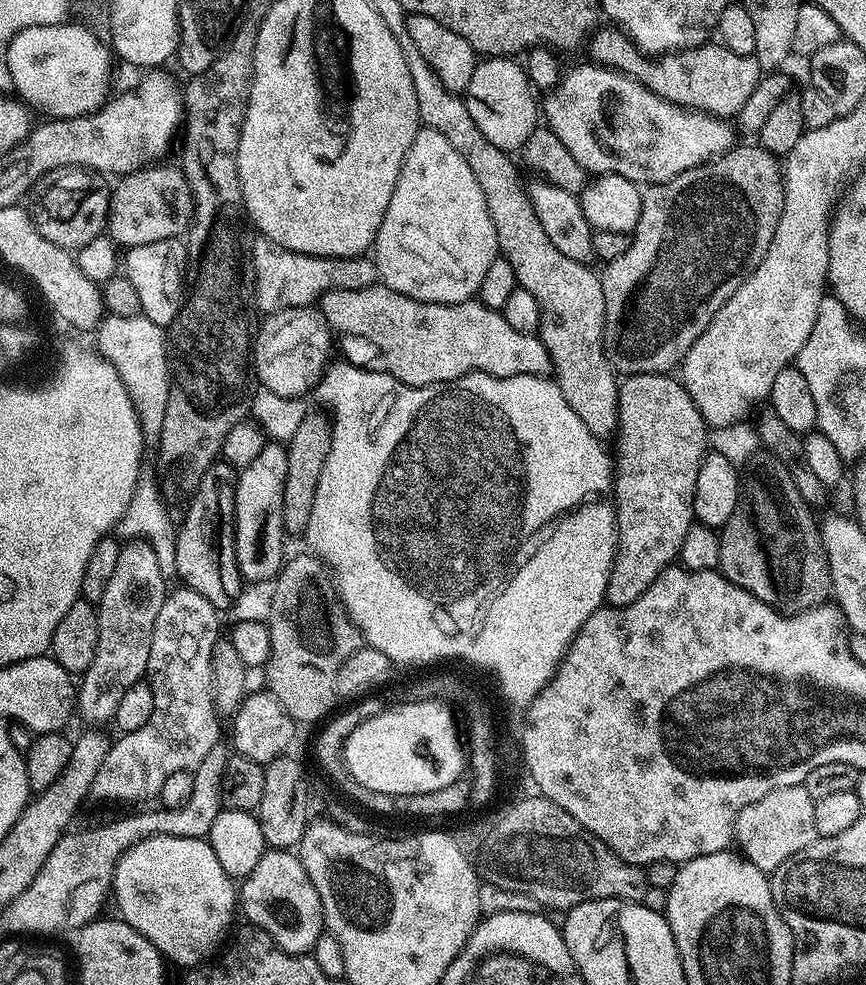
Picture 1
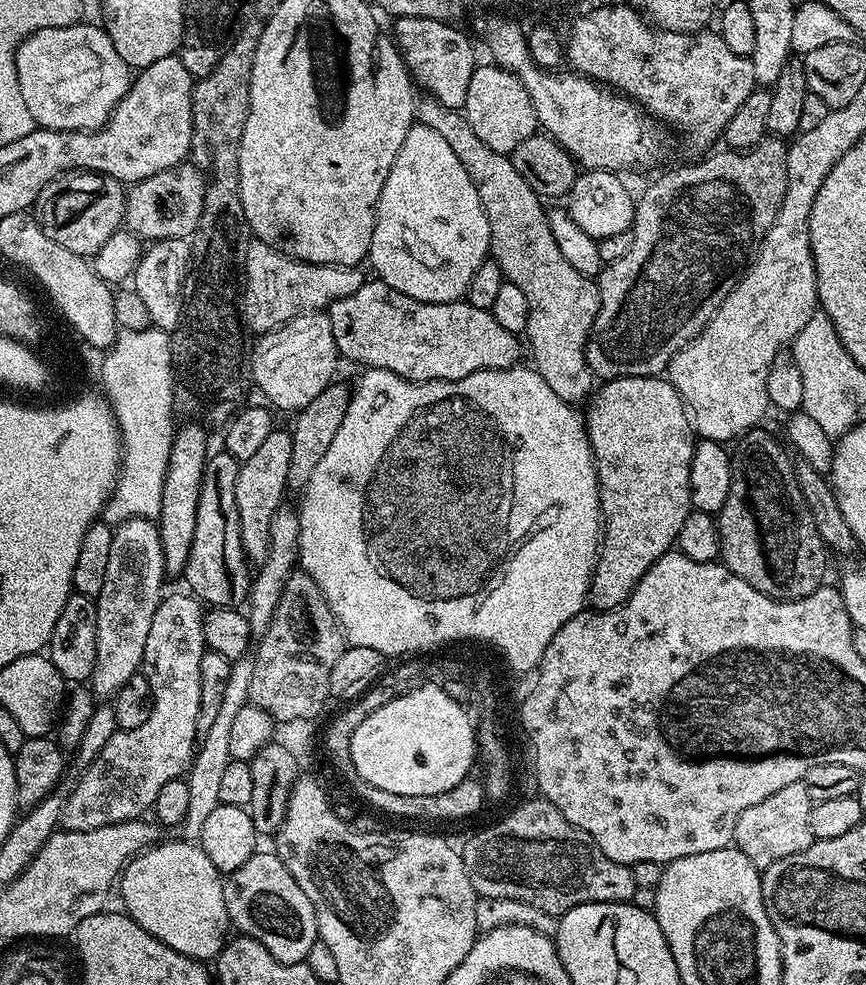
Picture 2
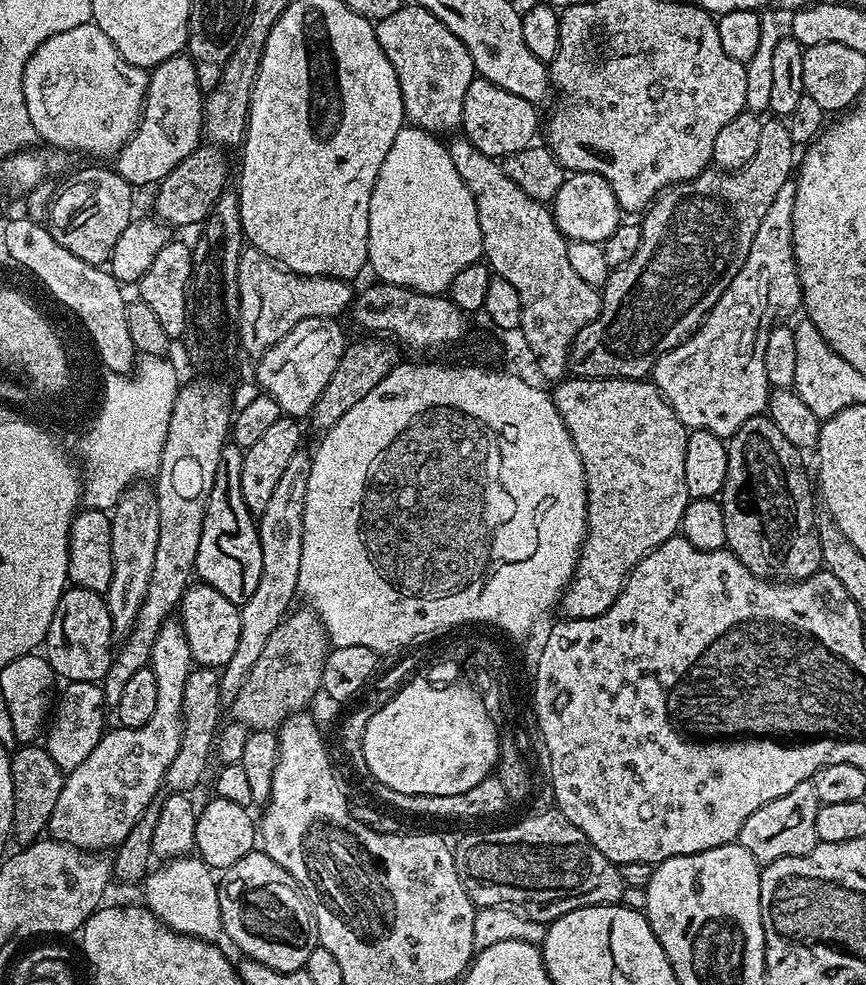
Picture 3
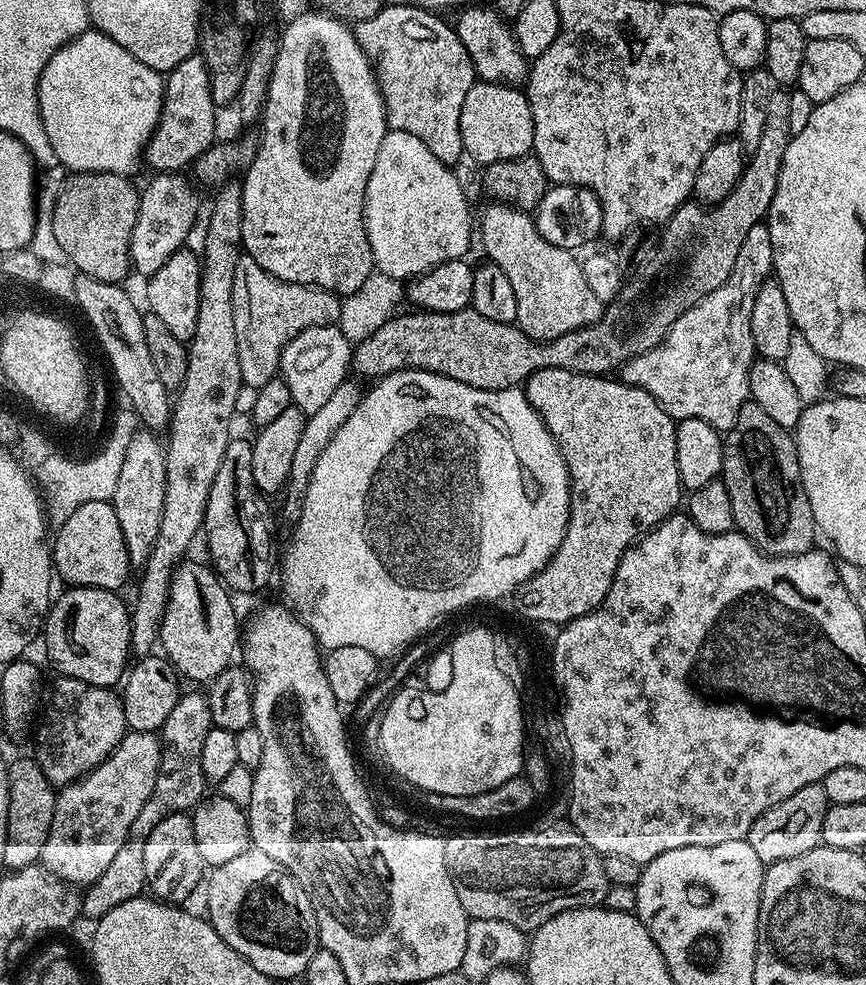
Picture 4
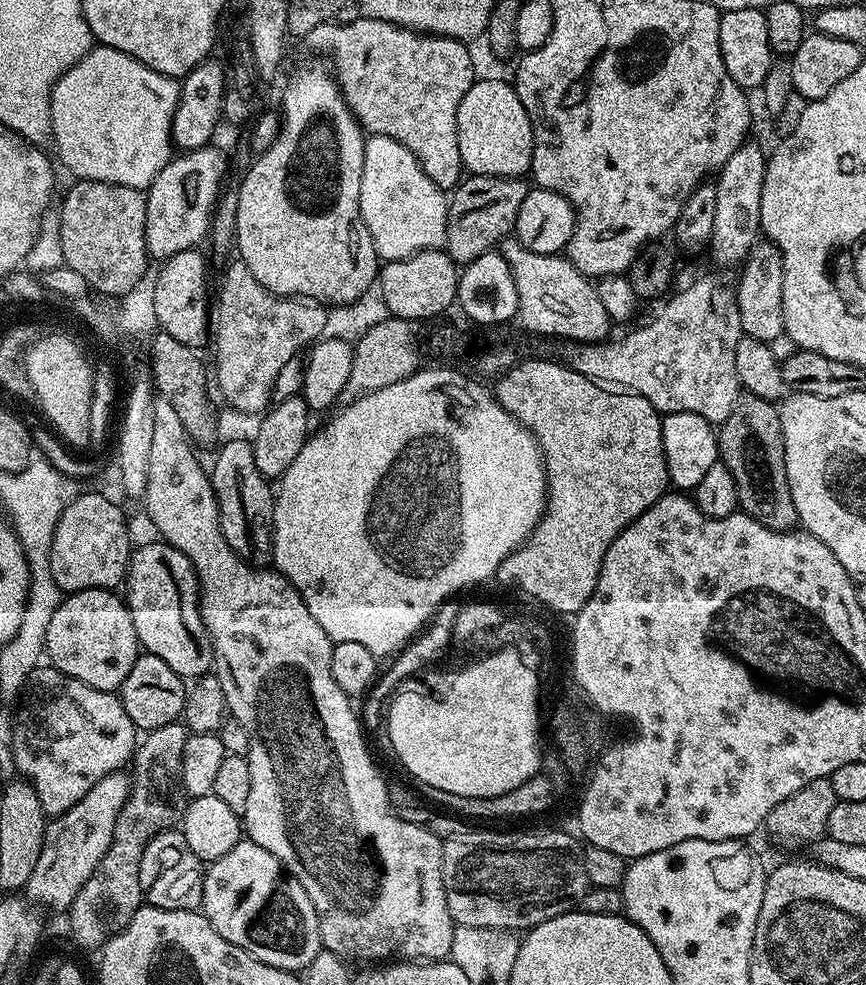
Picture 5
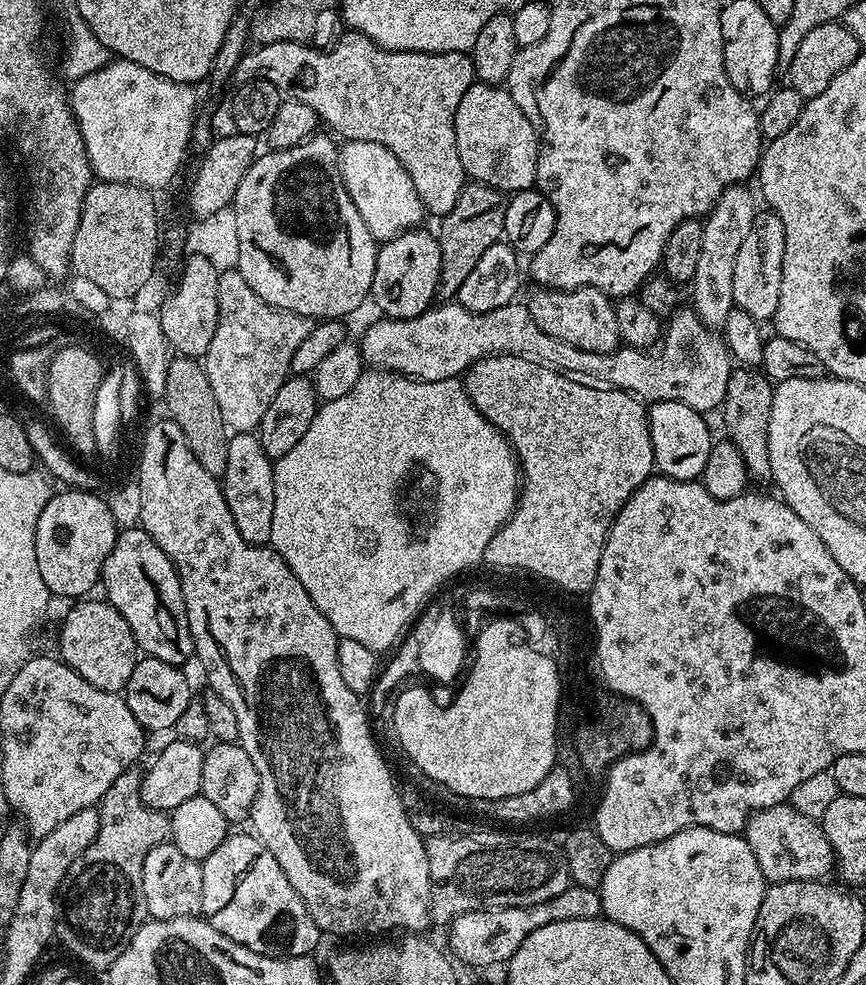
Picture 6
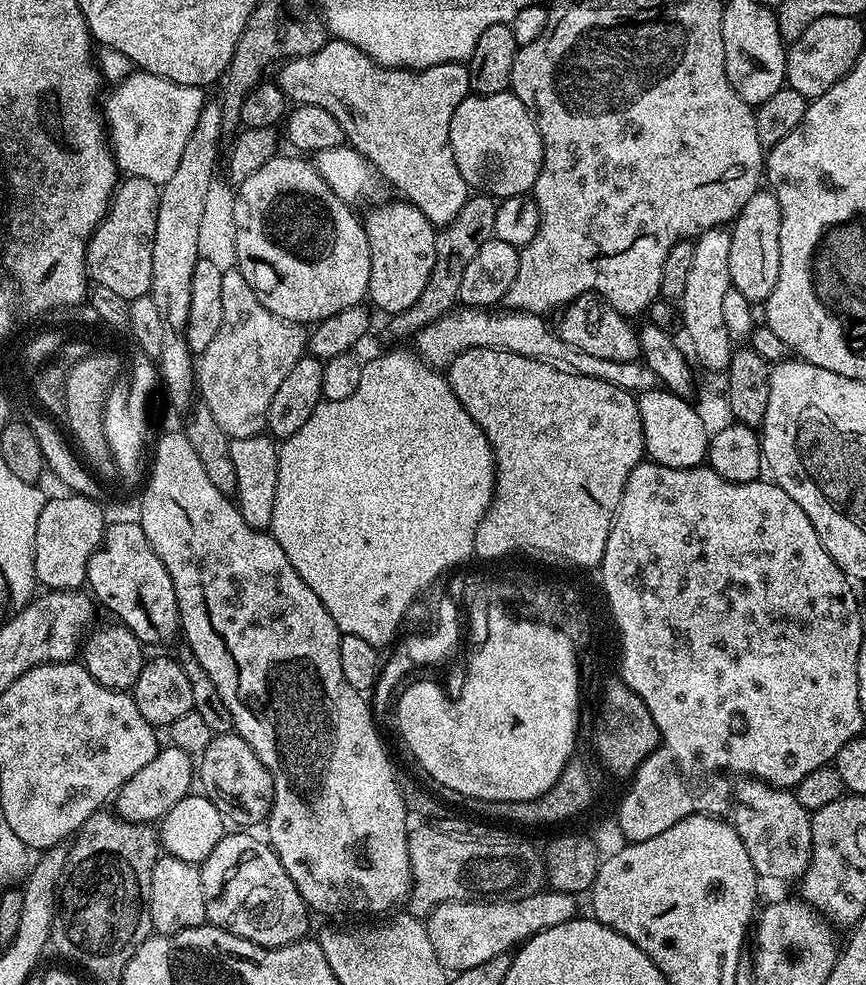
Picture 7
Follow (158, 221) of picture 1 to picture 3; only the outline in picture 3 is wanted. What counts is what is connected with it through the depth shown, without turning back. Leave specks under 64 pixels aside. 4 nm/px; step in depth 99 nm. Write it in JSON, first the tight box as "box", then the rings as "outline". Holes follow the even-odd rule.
{"box":[154,146,228,228],"outline":[[[201,146],[199,148],[194,149],[194,151],[189,154],[185,160],[182,162],[178,162],[178,166],[174,166],[174,170],[170,170],[170,174],[165,180],[160,181],[158,187],[155,189],[156,192],[156,213],[154,213],[155,219],[163,222],[165,225],[173,226],[172,224],[177,224],[178,227],[184,228],[187,224],[196,224],[195,226],[203,225],[204,221],[208,219],[208,215],[210,214],[210,210],[216,203],[218,202],[218,198],[220,196],[225,195],[226,189],[224,188],[228,184],[228,160],[226,157],[225,149],[219,146]]]}

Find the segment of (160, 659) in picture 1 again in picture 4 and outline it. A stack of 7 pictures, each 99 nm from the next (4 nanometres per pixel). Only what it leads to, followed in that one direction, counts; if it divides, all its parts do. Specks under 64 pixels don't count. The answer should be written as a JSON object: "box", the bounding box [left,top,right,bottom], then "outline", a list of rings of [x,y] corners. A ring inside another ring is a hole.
{"box":[40,730,162,886],"outline":[[[129,730],[124,733],[122,742],[118,742],[116,749],[98,767],[57,791],[54,822],[50,822],[50,834],[40,855],[40,864],[51,876],[57,876],[69,886],[87,886],[102,878],[106,866],[110,866],[111,860],[118,855],[118,850],[122,850],[122,842],[128,840],[134,818],[138,818],[138,810],[146,806],[146,798],[150,798],[154,790],[161,751],[162,745],[157,733]]]}

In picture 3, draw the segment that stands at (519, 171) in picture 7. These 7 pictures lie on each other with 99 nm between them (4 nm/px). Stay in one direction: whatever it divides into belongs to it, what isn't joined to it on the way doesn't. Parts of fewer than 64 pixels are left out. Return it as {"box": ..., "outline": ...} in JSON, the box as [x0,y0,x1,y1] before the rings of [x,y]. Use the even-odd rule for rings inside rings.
{"box":[462,78,537,158],"outline":[[[473,78],[464,99],[462,132],[482,154],[506,158],[535,141],[532,139],[536,136],[536,112],[537,105],[526,102],[526,98],[518,98],[518,94],[510,94],[510,90],[502,90],[502,86],[489,80]]]}

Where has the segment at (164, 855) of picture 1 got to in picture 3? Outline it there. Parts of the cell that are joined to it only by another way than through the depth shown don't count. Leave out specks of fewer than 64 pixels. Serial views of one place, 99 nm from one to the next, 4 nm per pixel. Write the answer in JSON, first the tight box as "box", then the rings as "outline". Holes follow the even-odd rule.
{"box":[142,858,221,942],"outline":[[[181,858],[159,865],[161,868],[149,871],[142,881],[144,900],[149,912],[184,936],[197,936],[200,940],[216,942],[221,939],[220,890],[213,869],[199,858]]]}

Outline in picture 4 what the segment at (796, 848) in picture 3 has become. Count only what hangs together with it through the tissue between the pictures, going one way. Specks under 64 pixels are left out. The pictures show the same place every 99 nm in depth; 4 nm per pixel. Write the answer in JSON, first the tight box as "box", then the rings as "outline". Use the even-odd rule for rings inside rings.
{"box":[746,783,828,866],"outline":[[[823,783],[802,786],[802,790],[794,790],[790,798],[770,806],[753,822],[746,837],[748,845],[766,866],[821,847],[822,818],[826,818],[828,805]]]}

